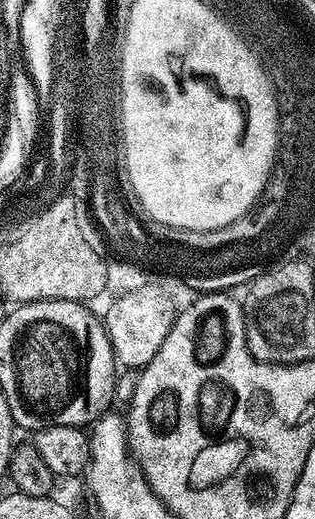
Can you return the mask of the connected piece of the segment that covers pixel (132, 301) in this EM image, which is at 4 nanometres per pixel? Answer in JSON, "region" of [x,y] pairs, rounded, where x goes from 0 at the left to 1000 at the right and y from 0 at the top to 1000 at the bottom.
{"region":[[[435,555],[403,561],[403,568],[381,570],[340,595],[330,620],[365,701],[378,709],[448,711],[470,703],[470,696],[483,696],[483,688],[495,688],[495,680],[508,680],[508,665],[521,665],[521,649],[533,649],[552,624],[546,595],[559,576],[537,559]]]}

